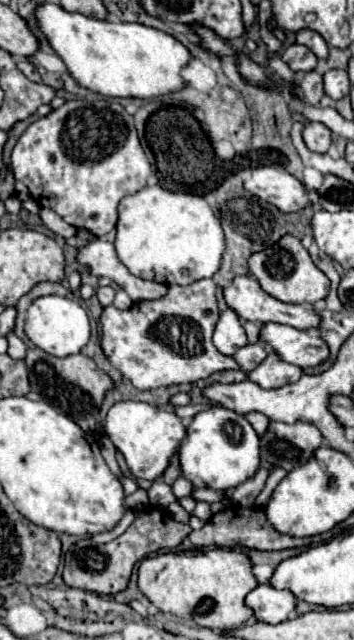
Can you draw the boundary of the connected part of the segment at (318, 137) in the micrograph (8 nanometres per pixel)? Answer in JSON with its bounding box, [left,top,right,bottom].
[304,123,332,153]

